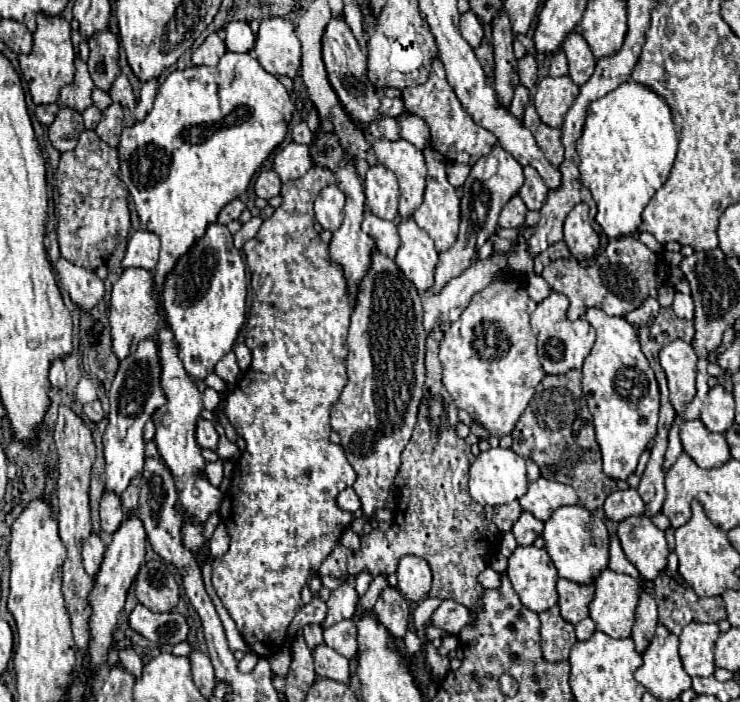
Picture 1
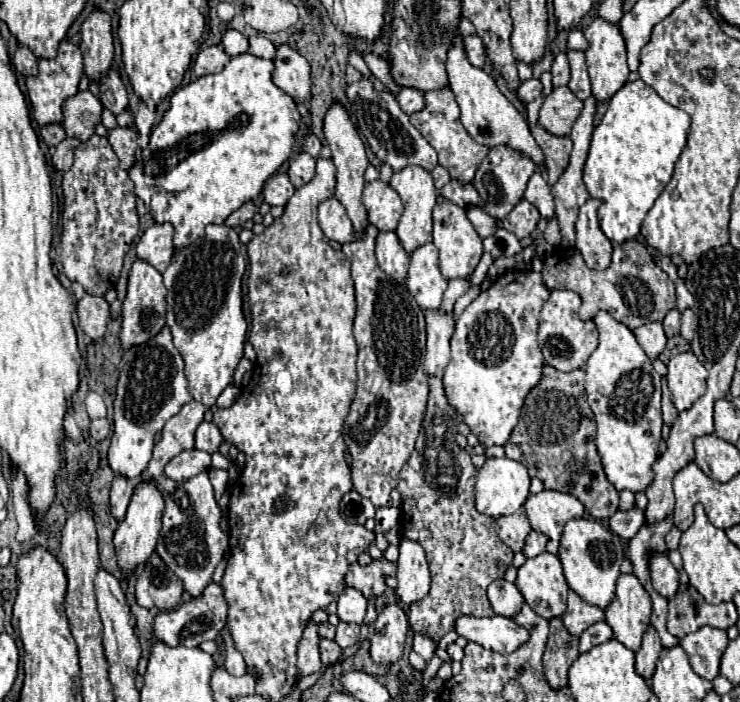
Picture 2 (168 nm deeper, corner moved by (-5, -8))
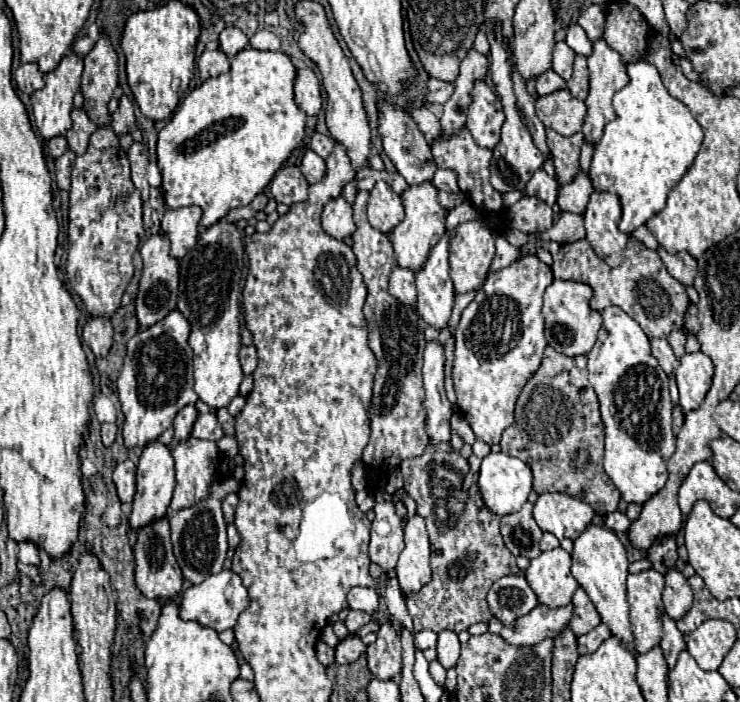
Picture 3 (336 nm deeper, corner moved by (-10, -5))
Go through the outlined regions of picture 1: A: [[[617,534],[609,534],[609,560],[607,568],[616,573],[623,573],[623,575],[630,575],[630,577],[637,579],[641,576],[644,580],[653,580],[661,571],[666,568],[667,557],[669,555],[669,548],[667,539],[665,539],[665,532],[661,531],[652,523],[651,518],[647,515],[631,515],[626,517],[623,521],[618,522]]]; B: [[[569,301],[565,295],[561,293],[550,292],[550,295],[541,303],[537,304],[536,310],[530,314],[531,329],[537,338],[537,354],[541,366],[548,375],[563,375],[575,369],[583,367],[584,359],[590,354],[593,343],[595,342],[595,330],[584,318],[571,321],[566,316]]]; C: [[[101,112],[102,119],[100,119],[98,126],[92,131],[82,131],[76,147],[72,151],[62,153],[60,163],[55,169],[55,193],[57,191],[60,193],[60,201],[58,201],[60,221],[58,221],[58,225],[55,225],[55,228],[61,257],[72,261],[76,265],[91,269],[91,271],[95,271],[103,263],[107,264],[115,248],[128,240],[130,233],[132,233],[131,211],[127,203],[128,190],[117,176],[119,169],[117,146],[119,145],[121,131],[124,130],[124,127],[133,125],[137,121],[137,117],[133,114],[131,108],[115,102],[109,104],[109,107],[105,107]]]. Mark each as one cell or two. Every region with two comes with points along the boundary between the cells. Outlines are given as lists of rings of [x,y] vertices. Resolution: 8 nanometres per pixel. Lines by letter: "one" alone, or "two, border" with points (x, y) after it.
A: two, border (617, 534), (616, 536), (625, 558), (640, 575)
B: one
C: two, border (93, 129), (107, 144), (116, 148)

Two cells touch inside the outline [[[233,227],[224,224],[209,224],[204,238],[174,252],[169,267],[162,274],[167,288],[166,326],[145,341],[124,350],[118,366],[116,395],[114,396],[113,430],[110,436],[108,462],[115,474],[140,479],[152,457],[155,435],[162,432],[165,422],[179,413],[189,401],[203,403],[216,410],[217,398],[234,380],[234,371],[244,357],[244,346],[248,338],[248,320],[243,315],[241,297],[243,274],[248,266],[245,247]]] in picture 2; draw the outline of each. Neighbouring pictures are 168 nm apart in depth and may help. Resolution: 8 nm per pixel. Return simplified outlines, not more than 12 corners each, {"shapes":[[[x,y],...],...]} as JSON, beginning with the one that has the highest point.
{"shapes":[[[209,224],[162,274],[192,400],[216,410],[244,357],[248,266]],[[170,327],[124,350],[108,462],[140,479],[192,401]]]}

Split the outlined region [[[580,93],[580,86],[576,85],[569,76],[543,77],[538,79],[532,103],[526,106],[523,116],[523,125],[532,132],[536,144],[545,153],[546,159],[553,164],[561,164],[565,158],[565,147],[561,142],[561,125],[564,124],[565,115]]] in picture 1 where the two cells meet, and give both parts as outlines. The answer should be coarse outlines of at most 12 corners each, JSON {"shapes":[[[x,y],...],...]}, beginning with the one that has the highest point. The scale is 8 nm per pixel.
{"shapes":[[[569,76],[538,79],[532,104],[561,128],[580,86]],[[526,106],[523,125],[550,163],[564,161],[561,128],[540,120],[536,107]]]}

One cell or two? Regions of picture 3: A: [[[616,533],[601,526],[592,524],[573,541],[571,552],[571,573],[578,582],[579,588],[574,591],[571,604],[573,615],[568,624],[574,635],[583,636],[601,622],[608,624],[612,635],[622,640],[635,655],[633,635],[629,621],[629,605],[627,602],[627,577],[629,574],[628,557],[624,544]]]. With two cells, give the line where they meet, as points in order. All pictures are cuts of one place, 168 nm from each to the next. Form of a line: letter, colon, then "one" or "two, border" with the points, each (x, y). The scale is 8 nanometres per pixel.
A: two, border (579, 587), (583, 589), (592, 602), (602, 621)

